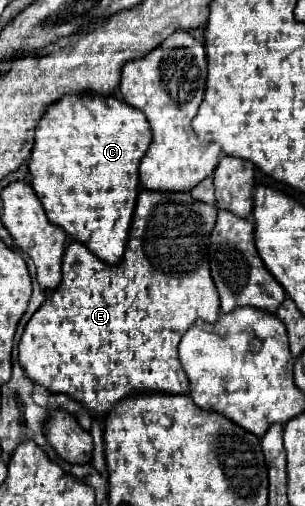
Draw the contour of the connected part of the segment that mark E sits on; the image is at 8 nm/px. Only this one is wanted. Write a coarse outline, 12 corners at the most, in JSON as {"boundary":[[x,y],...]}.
{"boundary":[[140,191],[126,253],[82,243],[20,365],[94,417],[188,393],[220,305],[218,209]]}

